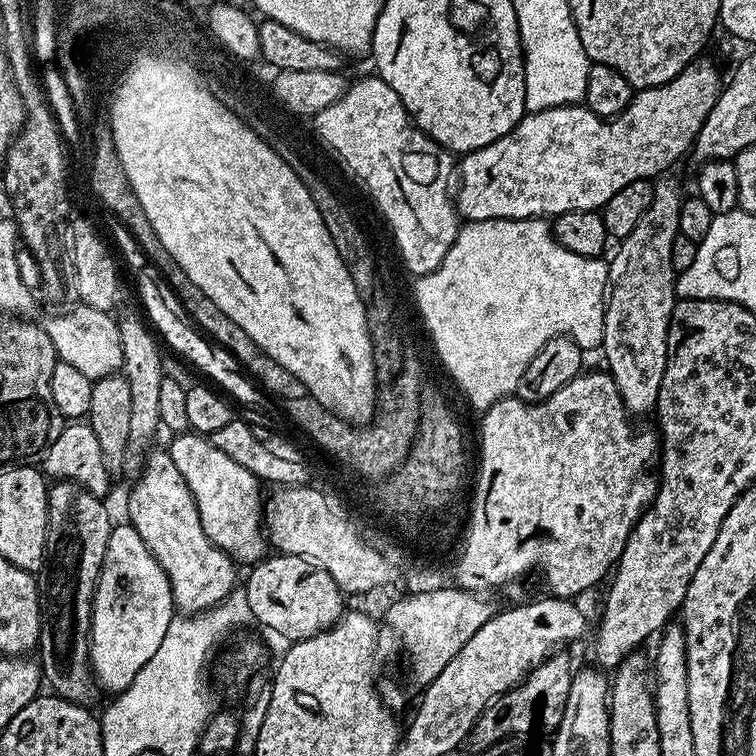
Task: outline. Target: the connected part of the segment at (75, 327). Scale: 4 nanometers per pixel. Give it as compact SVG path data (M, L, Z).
M76 306L73 312L64 312L46 324L50 342L54 342L57 357L70 366L74 366L81 374L92 381L101 380L104 376L119 373L124 366L122 358L122 342L117 321L102 310L94 310L87 306Z

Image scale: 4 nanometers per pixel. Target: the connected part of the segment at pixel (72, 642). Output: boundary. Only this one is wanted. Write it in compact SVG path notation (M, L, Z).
M73 480L55 481L48 489L48 547L44 567L38 573L40 590L40 642L38 659L43 679L55 695L73 704L87 705L88 699L98 692L92 661L88 658L88 641L92 638L92 599L100 582L100 567L106 558L106 546L114 520L108 517L108 508L101 497L90 494Z

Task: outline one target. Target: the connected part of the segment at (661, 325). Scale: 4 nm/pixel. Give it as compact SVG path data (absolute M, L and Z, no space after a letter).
M664 174L653 183L654 198L650 202L650 206L646 209L646 214L642 214L642 219L639 220L638 226L634 226L634 230L630 230L628 236L623 237L619 241L620 249L613 254L612 260L608 264L608 290L606 293L606 303L604 306L604 343L602 345L602 353L604 352L604 360L606 371L611 376L613 382L618 386L618 394L624 403L625 413L631 414L633 417L644 416L655 413L656 403L658 402L658 390L662 390L662 374L666 374L666 362L668 361L668 331L672 325L672 311L678 303L676 294L676 277L677 272L670 262L670 253L674 246L674 238L680 235L680 227L678 226L678 214L680 213L680 202L682 193L680 193L680 184L676 180L671 180L671 175Z

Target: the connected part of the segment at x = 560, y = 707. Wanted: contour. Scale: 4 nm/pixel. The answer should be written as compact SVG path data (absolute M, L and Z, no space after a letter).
M552 654L537 668L533 668L515 688L496 697L472 728L470 745L476 754L483 754L491 744L500 740L523 737L523 732L555 733L566 710L566 698L570 694L573 675L574 667L564 654Z

